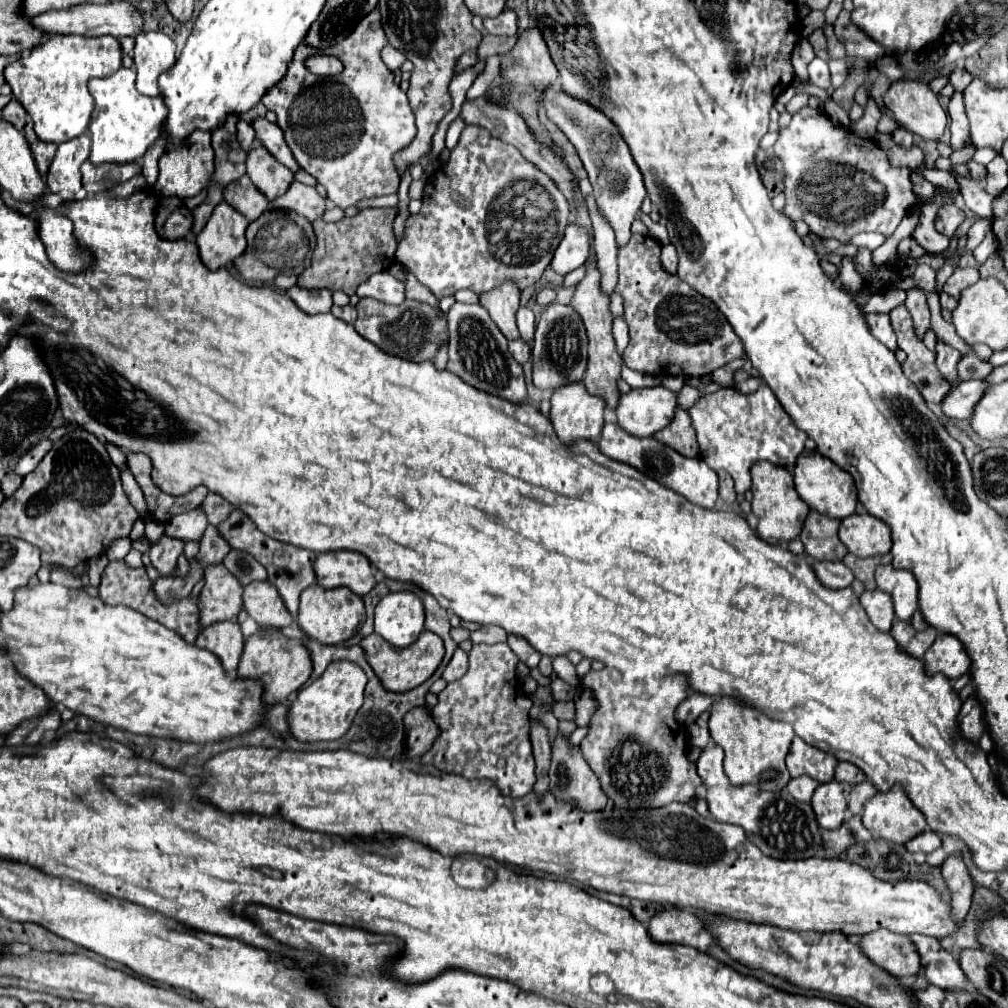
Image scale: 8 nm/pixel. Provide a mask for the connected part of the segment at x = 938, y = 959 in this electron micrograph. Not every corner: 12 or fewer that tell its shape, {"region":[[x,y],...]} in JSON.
{"region":[[909,935],[931,985],[965,989],[959,961],[939,939]]}

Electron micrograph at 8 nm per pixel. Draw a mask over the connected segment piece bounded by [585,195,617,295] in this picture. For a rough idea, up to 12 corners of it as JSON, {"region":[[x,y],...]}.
{"region":[[585,197],[595,231],[601,289],[611,295],[617,285],[617,243],[611,225]]}

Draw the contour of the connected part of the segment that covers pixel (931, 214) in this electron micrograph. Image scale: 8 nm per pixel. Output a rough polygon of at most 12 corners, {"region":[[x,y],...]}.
{"region":[[941,197],[925,205],[913,233],[927,253],[943,253],[949,239],[935,231]]}

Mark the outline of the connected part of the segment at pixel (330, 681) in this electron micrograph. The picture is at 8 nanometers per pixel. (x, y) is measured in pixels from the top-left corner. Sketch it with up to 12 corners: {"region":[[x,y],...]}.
{"region":[[331,663],[289,709],[301,741],[343,737],[363,705],[367,675]]}

